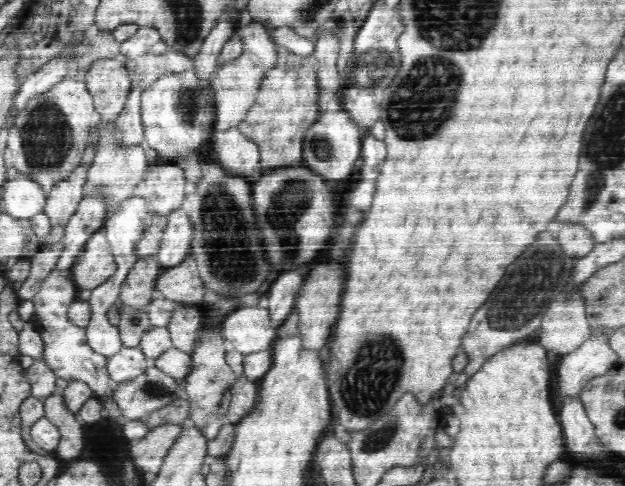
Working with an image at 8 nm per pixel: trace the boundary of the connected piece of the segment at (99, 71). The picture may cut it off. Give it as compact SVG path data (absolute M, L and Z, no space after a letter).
M122 58L102 59L96 61L90 69L85 73L84 82L87 84L87 90L94 98L94 105L100 117L96 115L96 119L106 119L106 121L114 122L119 117L125 106L128 94L132 87L132 78L124 67Z

